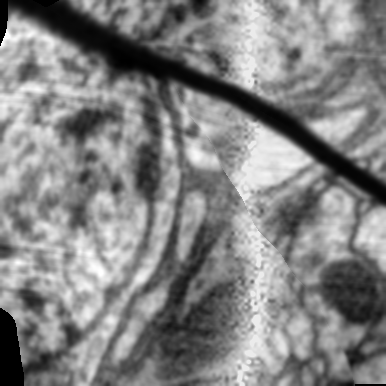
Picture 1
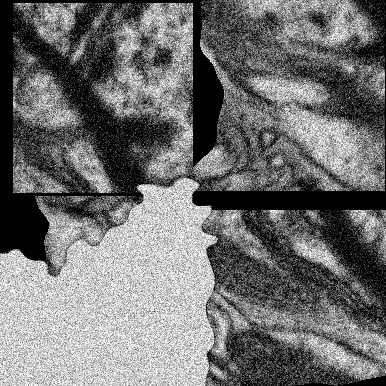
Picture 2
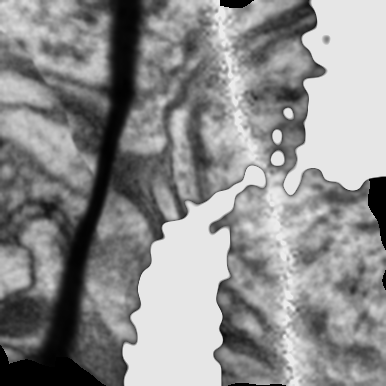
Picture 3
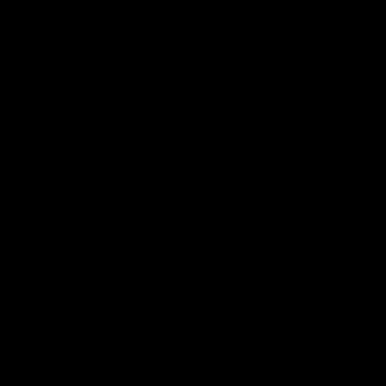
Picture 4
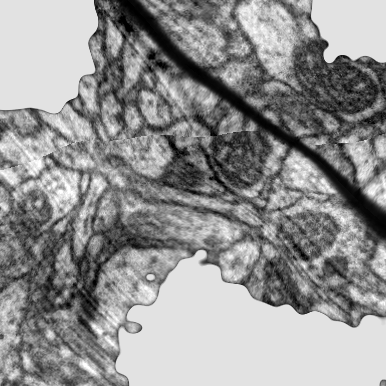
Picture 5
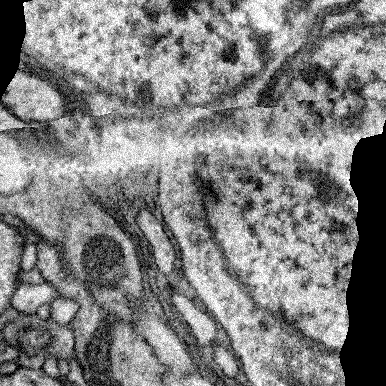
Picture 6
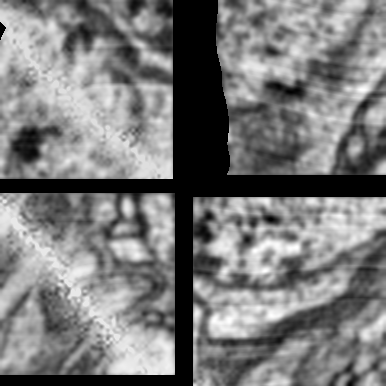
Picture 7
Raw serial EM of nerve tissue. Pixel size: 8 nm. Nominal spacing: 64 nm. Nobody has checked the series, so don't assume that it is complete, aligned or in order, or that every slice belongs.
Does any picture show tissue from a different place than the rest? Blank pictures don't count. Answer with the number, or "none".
5

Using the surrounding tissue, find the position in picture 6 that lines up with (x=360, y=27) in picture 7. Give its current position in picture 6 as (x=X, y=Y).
(x=221, y=245)

